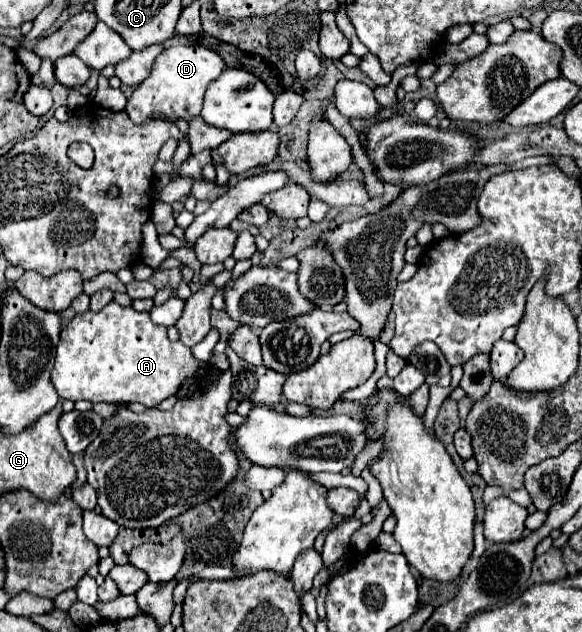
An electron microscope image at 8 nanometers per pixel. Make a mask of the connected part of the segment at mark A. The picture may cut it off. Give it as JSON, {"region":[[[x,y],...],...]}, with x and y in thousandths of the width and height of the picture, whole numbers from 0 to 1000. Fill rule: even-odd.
{"region":[[[191,476],[170,495],[149,492],[129,498],[119,508],[119,514],[105,524],[88,603],[105,631],[119,631],[119,634],[149,631],[156,638],[180,634],[180,638],[211,638],[211,641],[242,638],[253,647],[259,647],[270,644],[280,631],[304,622],[318,597],[338,597],[352,581],[356,581],[352,574],[332,568],[328,555],[311,540],[294,543],[287,536],[287,517],[266,514],[256,495],[235,495],[229,486],[208,486],[204,479]]]}

